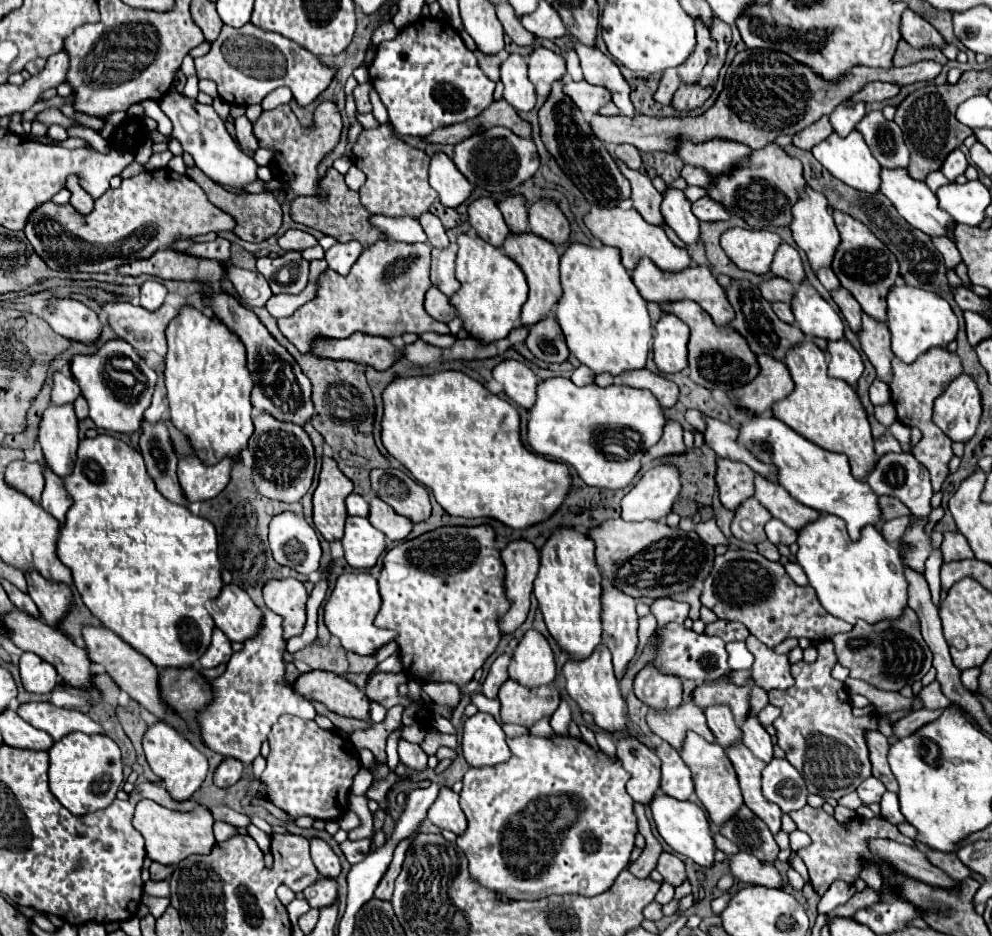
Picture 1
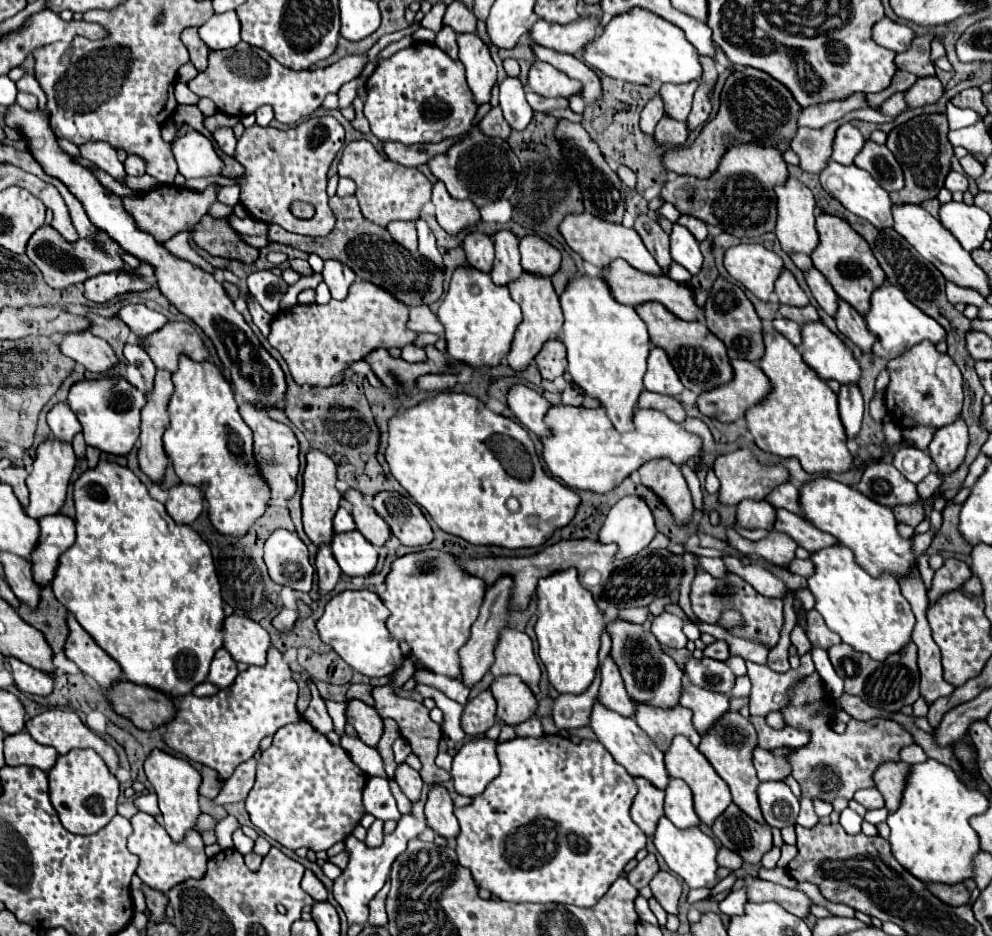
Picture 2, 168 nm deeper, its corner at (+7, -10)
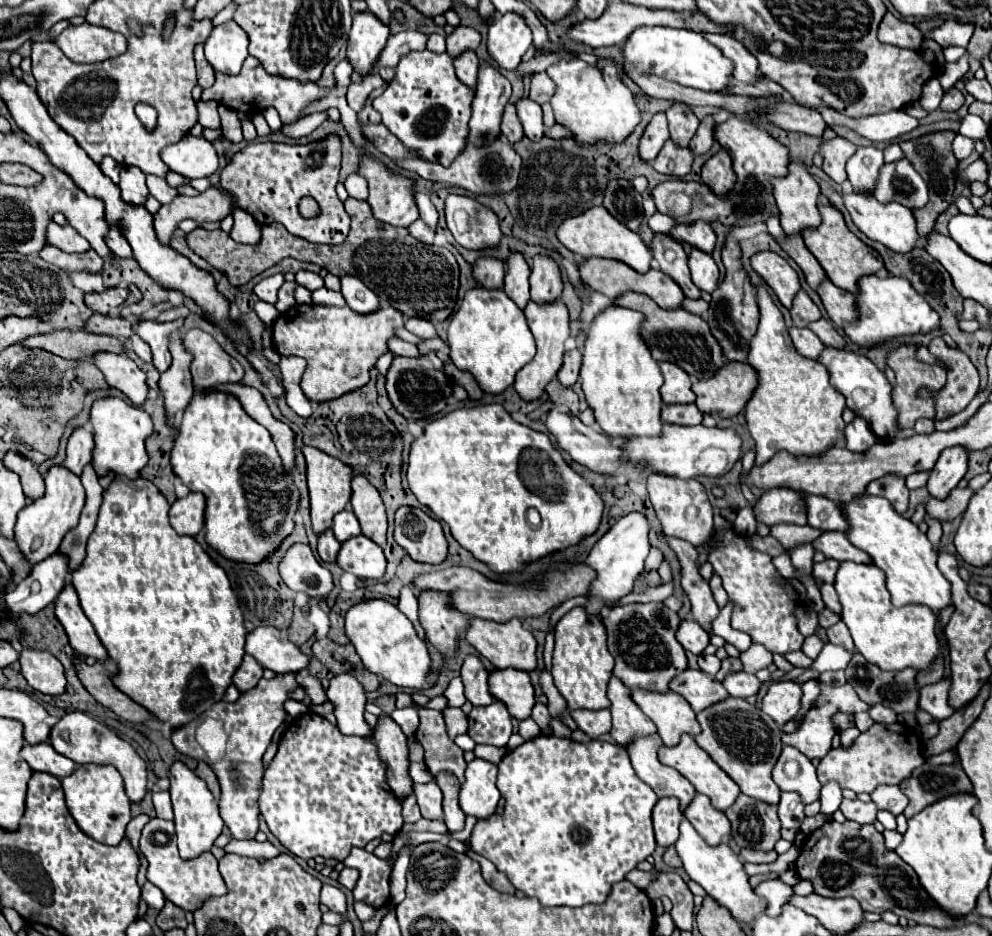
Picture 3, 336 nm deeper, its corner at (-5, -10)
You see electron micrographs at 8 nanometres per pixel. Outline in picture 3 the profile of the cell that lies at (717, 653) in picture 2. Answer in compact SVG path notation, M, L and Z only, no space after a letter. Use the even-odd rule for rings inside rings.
M727 657L727 659L723 661L721 669L719 669L719 677L723 679L725 675L729 675L729 673L735 673L735 671L743 671L743 665L741 665L741 661L739 661L739 659L733 659L733 657Z

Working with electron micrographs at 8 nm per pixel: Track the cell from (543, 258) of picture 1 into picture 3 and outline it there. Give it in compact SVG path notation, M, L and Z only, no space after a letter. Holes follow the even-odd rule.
M529 301L529 305L525 307L525 317L527 317L529 329L535 337L535 343L537 343L537 355L529 365L525 365L519 371L513 387L523 401L535 401L545 393L547 383L557 377L557 371L563 365L565 341L569 337L569 313L567 313L567 307L561 301L555 301L551 305L537 305L537 303Z

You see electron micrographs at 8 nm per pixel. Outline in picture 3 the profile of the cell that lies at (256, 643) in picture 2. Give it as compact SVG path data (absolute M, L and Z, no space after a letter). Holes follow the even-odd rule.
M257 627L247 635L245 651L253 655L265 669L279 675L299 673L307 669L309 655L305 655L295 643L287 641L275 627Z

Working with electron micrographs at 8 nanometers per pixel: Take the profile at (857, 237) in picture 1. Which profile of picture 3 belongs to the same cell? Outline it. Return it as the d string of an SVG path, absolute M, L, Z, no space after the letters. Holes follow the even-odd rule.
M829 201L819 205L819 213L823 217L821 225L815 227L815 229L807 229L803 231L803 241L807 245L807 249L815 255L815 259L819 261L819 265L823 267L825 275L829 277L831 283L835 283L839 289L845 289L845 291L851 291L855 293L857 291L857 279L861 275L871 275L871 273L879 273L881 267L883 267L883 261L863 243L859 241L845 225L845 219L841 215L839 209L835 209Z

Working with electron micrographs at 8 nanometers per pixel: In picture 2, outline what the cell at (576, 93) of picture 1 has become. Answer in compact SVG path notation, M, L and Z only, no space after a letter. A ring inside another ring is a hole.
M527 89L527 101L533 107L533 111L555 111L555 109L569 109L569 101L563 97L557 99L547 99L547 97L539 97L535 93L531 93Z

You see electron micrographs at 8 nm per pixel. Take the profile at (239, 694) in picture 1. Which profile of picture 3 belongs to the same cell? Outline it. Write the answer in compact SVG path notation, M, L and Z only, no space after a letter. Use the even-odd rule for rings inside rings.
M293 673L277 675L273 679L261 679L257 687L241 693L241 697L235 703L219 701L213 705L213 709L209 709L205 713L207 717L215 717L225 723L225 731L229 735L229 741L227 741L229 751L225 755L227 761L211 761L205 755L201 745L195 741L197 721L173 731L173 735L171 735L171 741L177 751L181 751L183 755L189 755L193 759L205 761L215 771L219 785L221 785L219 815L225 821L225 825L229 827L233 839L253 839L259 831L259 795L261 795L261 781L263 781L263 773L265 773L263 753L269 747L275 729L285 723L287 713L283 709L283 701L287 701L289 693L297 687L299 685L297 685Z

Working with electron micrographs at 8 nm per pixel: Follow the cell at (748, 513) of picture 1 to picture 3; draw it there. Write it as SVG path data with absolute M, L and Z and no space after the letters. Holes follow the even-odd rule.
M779 487L779 489L765 491L765 495L759 499L753 511L755 511L755 517L769 527L777 523L807 525L805 495L793 489Z

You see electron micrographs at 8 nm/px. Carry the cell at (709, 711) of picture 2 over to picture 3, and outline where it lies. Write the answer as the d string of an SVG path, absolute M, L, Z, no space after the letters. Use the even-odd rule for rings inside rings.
M695 669L681 671L669 683L669 689L679 693L681 697L685 697L687 703L691 703L695 713L699 713L705 707L709 707L711 703L723 701L727 697L725 687L717 679L711 679L707 673L695 671Z

